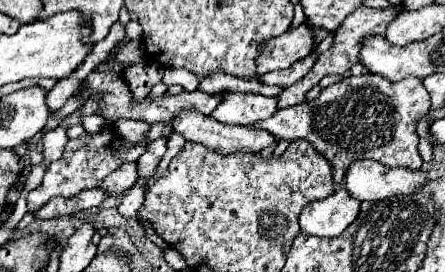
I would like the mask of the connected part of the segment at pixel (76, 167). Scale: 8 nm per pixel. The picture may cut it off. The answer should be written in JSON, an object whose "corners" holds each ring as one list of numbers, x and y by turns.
{"corners":[[114,125,106,127,100,133,86,133,84,137,68,139,62,157,58,161,54,161,54,163,48,165,42,183,28,193,28,211,34,213,38,207,42,207,52,197,58,197,58,195,62,195,62,197,74,197,80,191,98,187,98,183,106,175,110,175,122,163,136,161,144,151,146,151,146,143,130,143,130,141,126,141,124,137,120,137,114,131]]}

